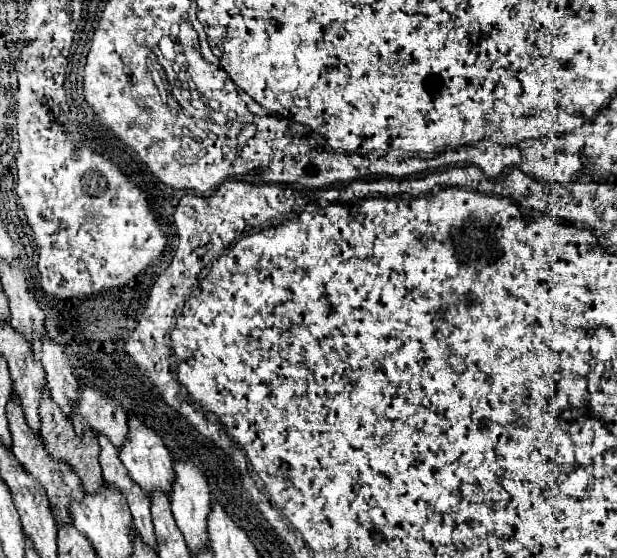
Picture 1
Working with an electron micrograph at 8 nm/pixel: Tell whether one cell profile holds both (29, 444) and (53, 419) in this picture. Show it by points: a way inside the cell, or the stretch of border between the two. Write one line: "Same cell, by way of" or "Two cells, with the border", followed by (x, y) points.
Two cells, with the border (40, 435), (45, 443), (47, 452), (54, 456), (54, 459), (68, 462), (73, 467), (73, 470), (79, 475), (83, 483), (84, 491)

